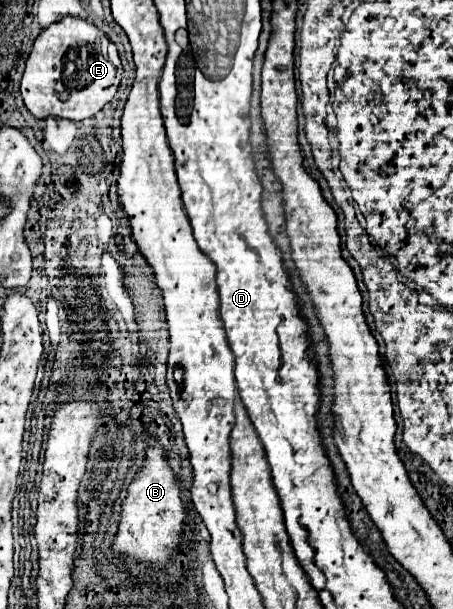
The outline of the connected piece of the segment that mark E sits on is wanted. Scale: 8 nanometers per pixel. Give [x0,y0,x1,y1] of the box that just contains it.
[20,16,122,122]

